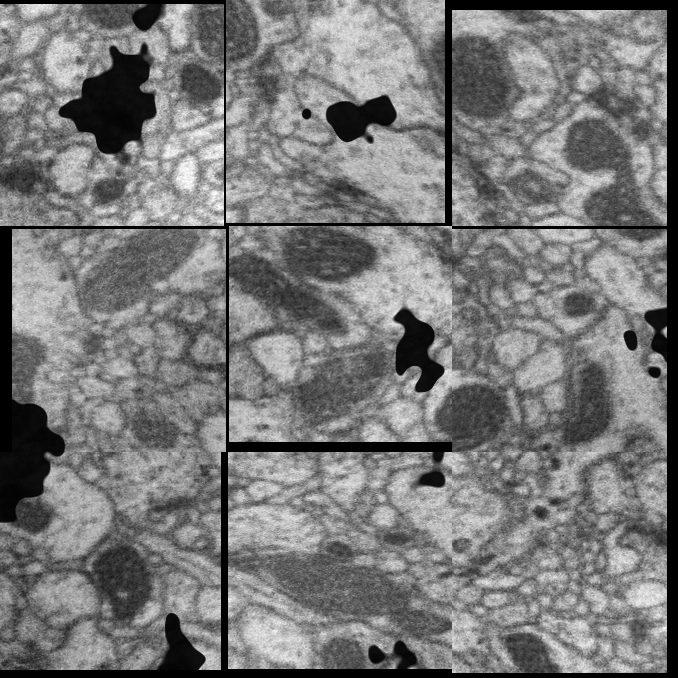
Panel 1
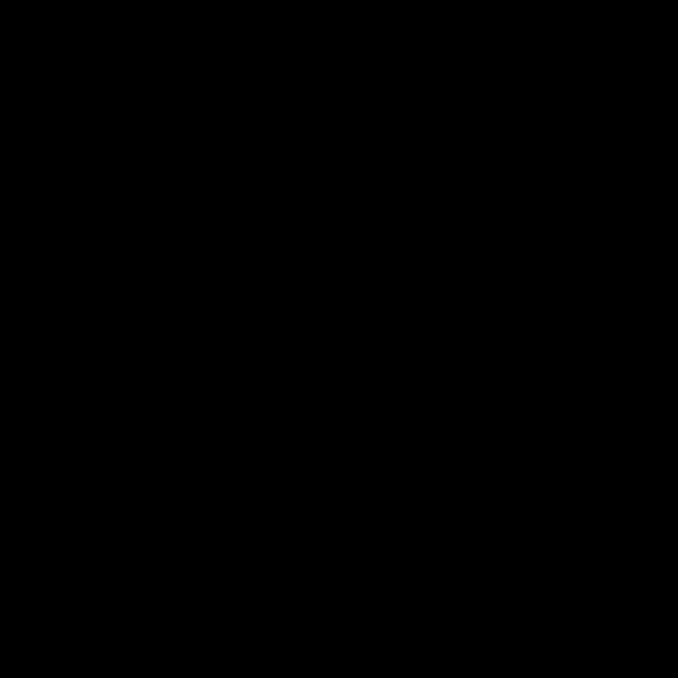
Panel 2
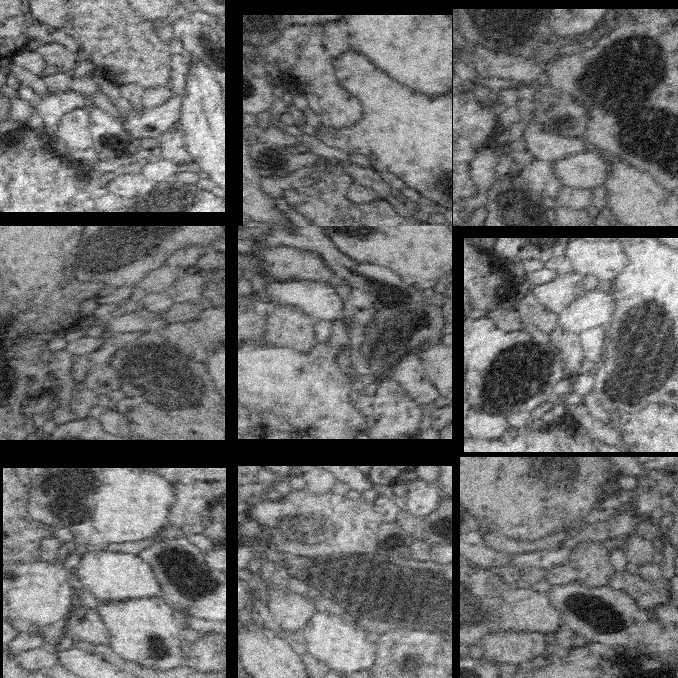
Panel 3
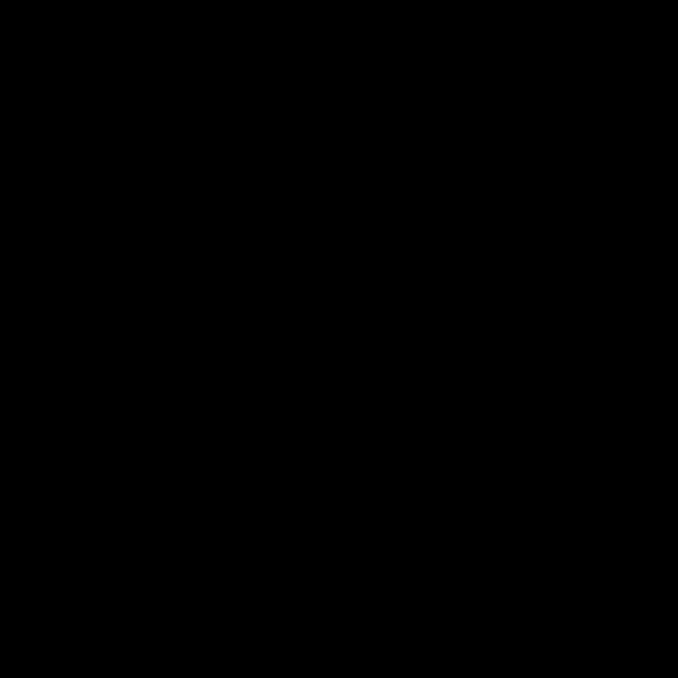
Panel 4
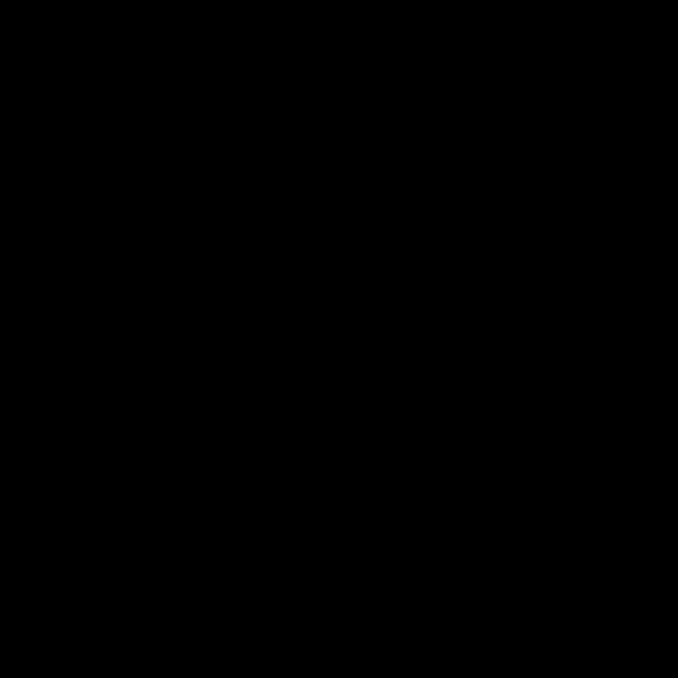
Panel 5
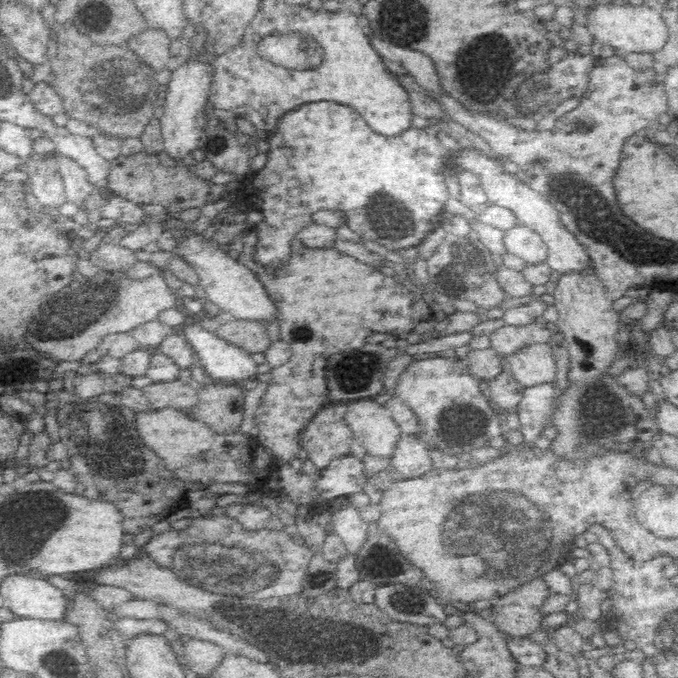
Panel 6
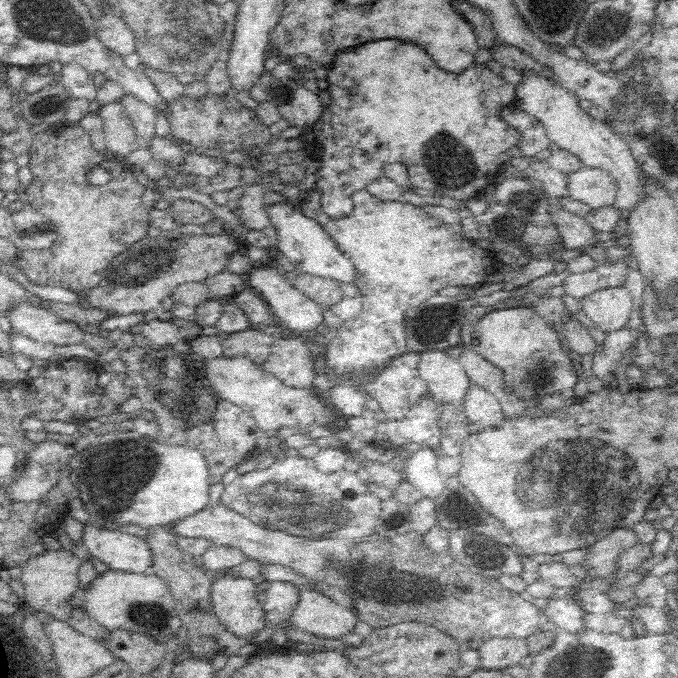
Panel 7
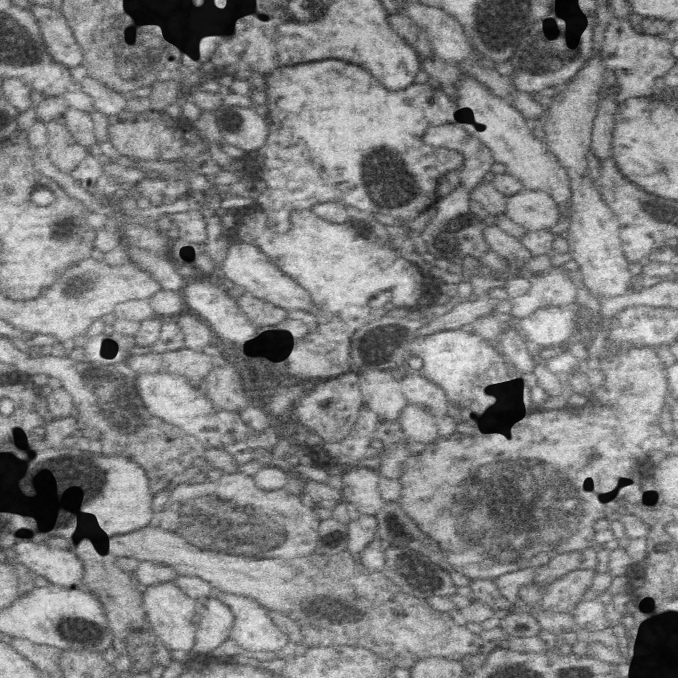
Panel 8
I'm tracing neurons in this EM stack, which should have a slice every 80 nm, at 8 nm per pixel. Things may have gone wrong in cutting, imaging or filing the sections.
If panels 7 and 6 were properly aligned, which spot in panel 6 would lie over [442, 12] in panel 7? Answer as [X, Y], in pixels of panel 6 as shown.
[373, 76]

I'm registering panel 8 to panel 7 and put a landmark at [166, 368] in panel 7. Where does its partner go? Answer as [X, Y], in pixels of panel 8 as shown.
[106, 387]

